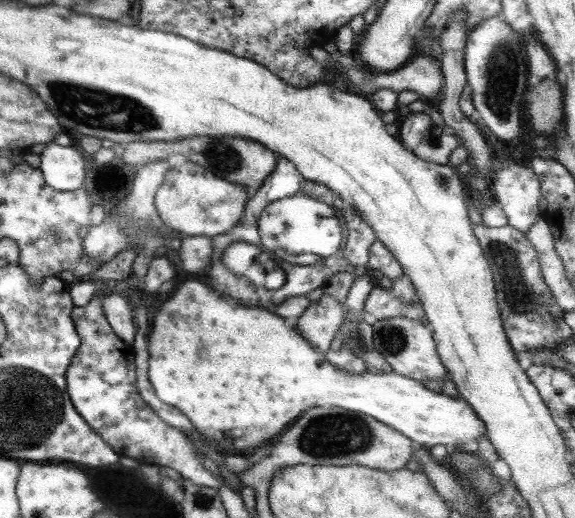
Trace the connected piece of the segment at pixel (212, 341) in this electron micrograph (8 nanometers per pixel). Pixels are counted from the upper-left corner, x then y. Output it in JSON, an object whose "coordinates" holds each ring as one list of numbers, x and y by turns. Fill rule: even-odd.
{"coordinates":[[188,280,188,282,180,284,180,286,172,292,172,296,170,296,166,302,160,304,156,316,152,318,152,330,150,330,150,334,148,334,148,372,146,372,146,374,148,374,148,380,150,380,150,386,152,386,152,390,156,392,156,396,158,396,160,402,178,408,178,410,194,424,194,428,196,428,200,434,204,434,206,438,210,438,210,440,224,440,224,436,228,436,228,434,232,432,234,440,236,440,236,438,238,438,238,440,244,440,244,442,248,440,250,446,260,446,260,444,264,442,264,438,270,440,272,436,280,434,294,418,298,418,298,414,302,414,304,410,314,408,314,406,320,409,325,407,339,407,340,409,350,412,364,414,365,416,374,418,377,422,393,428,396,432,403,434,406,438,409,438,413,444,426,448,436,446,436,444,442,444,444,446,454,445,455,447,470,448,473,450,476,444,476,438,481,434,485,434,484,424,474,415,472,409,470,409,462,398,454,398,443,393,437,394,436,392,431,392,420,384,420,382,400,376,400,374,396,374,396,372,393,371,388,372,388,374,372,374,372,372,364,370,362,374,346,374,346,372,338,370,336,366,332,366,332,364,324,358,326,354,318,350,318,348,314,348,312,343,307,341,297,331,294,325,295,323,293,321,280,318,264,307,252,306,252,308,250,308,250,306,238,306,238,304,234,304,232,300,226,302,226,300,222,300,220,296,216,296,210,288,206,288,204,284,200,284,200,282,196,282,196,280]]}

